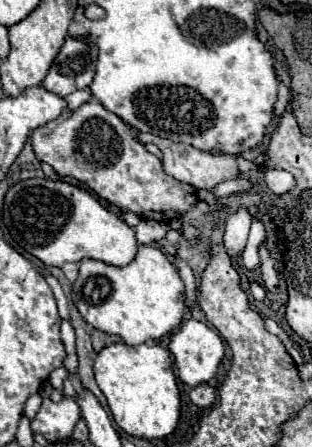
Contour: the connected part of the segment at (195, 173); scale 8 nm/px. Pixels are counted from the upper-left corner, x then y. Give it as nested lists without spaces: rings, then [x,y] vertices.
[[[142,134],[140,140],[156,144],[164,152],[164,160],[162,162],[164,162],[164,172],[166,174],[170,174],[178,182],[186,182],[186,184],[194,186],[196,190],[212,190],[216,184],[226,182],[226,180],[234,180],[240,174],[234,156],[202,152],[202,150],[194,148],[194,146],[178,146],[178,144],[172,144],[168,140],[162,140],[158,136],[152,136],[152,134]]]

